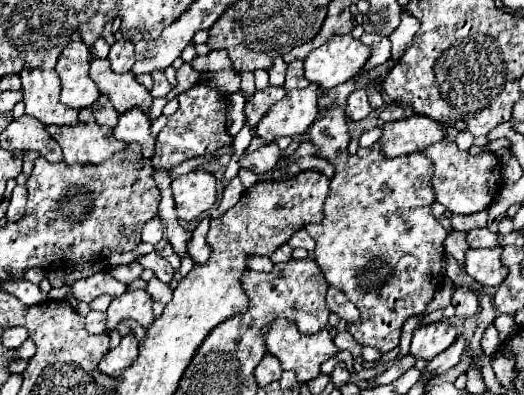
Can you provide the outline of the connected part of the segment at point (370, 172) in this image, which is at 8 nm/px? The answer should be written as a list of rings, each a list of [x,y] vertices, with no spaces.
[[[330,107],[326,113],[322,113],[314,123],[312,127],[308,129],[308,135],[310,135],[310,141],[314,145],[318,145],[318,155],[326,157],[334,167],[336,167],[336,175],[334,179],[330,181],[330,193],[324,201],[324,221],[320,223],[320,227],[306,227],[306,231],[310,233],[310,237],[316,241],[316,249],[314,249],[314,255],[316,255],[316,263],[318,267],[322,269],[328,285],[332,287],[340,287],[348,299],[358,307],[360,311],[360,319],[356,323],[350,323],[348,325],[348,331],[350,335],[360,343],[360,345],[368,345],[368,347],[374,347],[378,349],[382,355],[392,351],[394,347],[398,347],[400,343],[400,329],[404,325],[404,321],[412,315],[418,315],[418,313],[424,313],[426,311],[426,305],[432,301],[434,297],[434,291],[438,287],[438,283],[442,283],[444,279],[444,273],[442,273],[442,259],[444,259],[444,239],[446,239],[446,229],[434,219],[432,215],[432,203],[436,201],[434,197],[434,191],[432,191],[432,159],[428,159],[426,155],[422,153],[410,153],[410,155],[402,155],[402,157],[386,157],[382,151],[380,151],[380,144],[378,142],[371,146],[371,152],[366,157],[358,157],[358,155],[350,155],[348,149],[346,149],[345,142],[349,142],[350,135],[348,133],[348,126],[346,123],[346,116],[344,109],[341,107]]]

